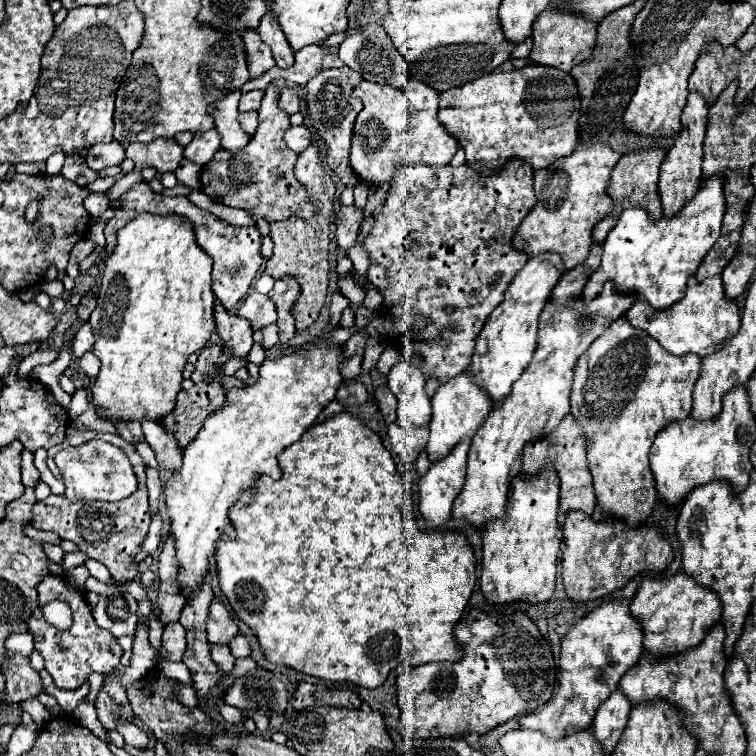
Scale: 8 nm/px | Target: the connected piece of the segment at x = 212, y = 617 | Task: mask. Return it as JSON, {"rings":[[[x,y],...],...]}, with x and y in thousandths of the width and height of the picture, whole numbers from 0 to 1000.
{"rings":[[[283,787],[275,811],[275,851],[283,853],[302,851],[312,837],[315,837],[315,827],[307,816],[304,803],[291,792],[291,787]]]}

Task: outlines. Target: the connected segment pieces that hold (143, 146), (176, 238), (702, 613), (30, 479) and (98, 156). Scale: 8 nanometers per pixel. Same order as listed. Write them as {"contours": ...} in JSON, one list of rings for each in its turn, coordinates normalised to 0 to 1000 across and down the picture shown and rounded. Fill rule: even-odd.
{"contours":[[[[209,181],[198,189],[172,189],[167,194],[167,208],[180,216],[180,221],[204,221],[212,229],[233,226],[241,210],[243,194],[238,194],[230,184]]],[[[185,282],[180,290],[169,292],[153,311],[153,327],[151,335],[140,343],[140,356],[132,372],[132,390],[130,390],[130,406],[124,409],[122,419],[119,419],[119,433],[124,438],[127,454],[124,454],[124,470],[135,478],[132,493],[127,499],[127,507],[122,512],[122,530],[124,536],[135,538],[130,541],[132,549],[148,554],[148,557],[159,557],[159,554],[206,554],[212,557],[222,544],[228,544],[228,536],[233,533],[233,522],[241,515],[241,488],[246,483],[246,475],[251,467],[265,464],[270,456],[275,456],[280,438],[286,435],[283,427],[283,388],[280,388],[280,340],[265,329],[265,324],[259,321],[259,308],[257,308],[257,298],[243,292],[243,287],[238,284],[201,284],[201,282]]],[[[897,755],[894,761],[868,761],[852,763],[839,792],[833,808],[849,819],[852,832],[852,858],[876,866],[876,864],[899,864],[931,843],[931,837],[947,827],[955,816],[955,798],[947,782],[929,776],[921,766]]],[[[29,597],[29,639],[37,644],[37,642],[48,642],[53,634],[53,626],[50,620],[45,618],[45,599],[42,597]]],[[[156,187],[148,189],[132,189],[119,197],[116,202],[116,221],[132,226],[146,218],[159,218],[164,213],[164,194]]]]}

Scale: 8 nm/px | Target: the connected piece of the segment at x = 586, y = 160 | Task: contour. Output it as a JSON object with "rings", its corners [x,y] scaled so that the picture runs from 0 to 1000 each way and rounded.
{"rings":[[[783,187],[778,192],[767,192],[751,208],[735,210],[728,221],[706,226],[706,253],[712,269],[688,295],[680,311],[680,327],[693,329],[698,337],[738,332],[749,356],[759,356],[762,351],[772,348],[783,324],[786,298],[812,274],[802,247],[807,242],[807,229],[820,208],[823,202],[810,197],[804,189]]]}

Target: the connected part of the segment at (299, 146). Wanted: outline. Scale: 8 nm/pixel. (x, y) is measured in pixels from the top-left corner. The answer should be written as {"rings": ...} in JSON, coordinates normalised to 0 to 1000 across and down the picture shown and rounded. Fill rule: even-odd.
{"rings":[[[389,165],[389,168],[384,168],[384,171],[378,173],[376,187],[378,187],[378,192],[381,192],[386,200],[397,202],[397,200],[402,200],[402,194],[407,194],[407,189],[410,189],[410,173],[407,173],[405,165]]]}

